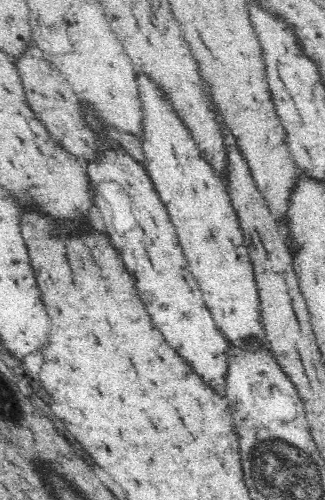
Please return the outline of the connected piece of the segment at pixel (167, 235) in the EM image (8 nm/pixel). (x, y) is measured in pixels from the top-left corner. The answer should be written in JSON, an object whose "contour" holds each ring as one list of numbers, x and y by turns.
{"contour":[[104,138,102,142,104,142,104,152,102,152,104,156,98,164,96,162,88,164,88,176,90,176,96,208,106,222,110,240,112,240,114,248,120,252,124,264,126,264,126,270,134,276,138,294,140,294,146,310,152,316,154,326,164,334,166,342,174,350,178,350,178,354,182,358,186,358,186,362,194,368,194,372,204,382,210,382,212,390,218,396,224,396,226,374,228,374,228,344,226,344,224,336,220,334,220,330,216,328,217,323,210,316,211,312,208,312,209,307,204,302,196,277,190,272,176,229,168,218,169,214,166,214,166,207,157,190,154,190,154,184,146,176,146,170,138,162,134,162,124,150,114,148,114,144,108,138]]}

